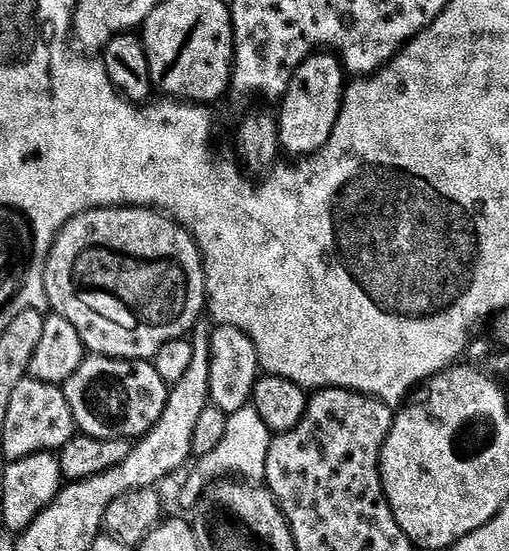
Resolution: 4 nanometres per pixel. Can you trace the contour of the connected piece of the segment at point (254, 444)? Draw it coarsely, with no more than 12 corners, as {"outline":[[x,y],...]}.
{"outline":[[248,404],[219,448],[196,459],[181,502],[190,508],[226,476],[264,483],[274,435]]}

